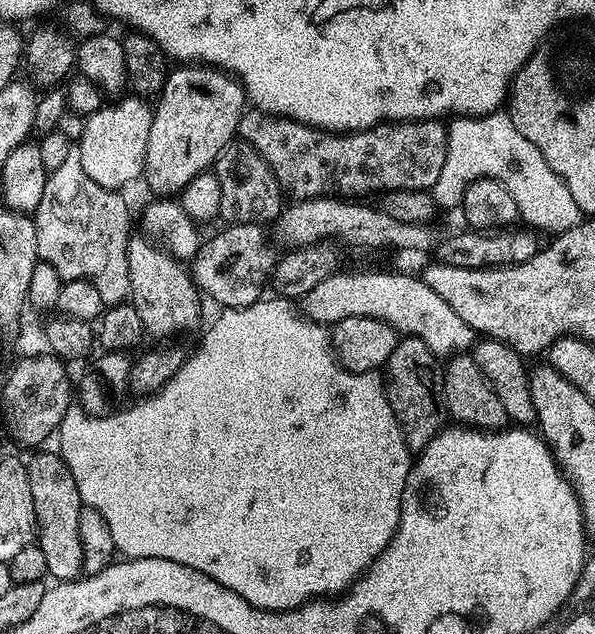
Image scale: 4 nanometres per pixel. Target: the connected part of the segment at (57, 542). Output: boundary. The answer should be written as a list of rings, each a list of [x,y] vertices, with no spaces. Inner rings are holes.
[[[41,449],[27,459],[28,475],[30,476],[30,496],[34,496],[34,512],[36,513],[36,528],[38,545],[46,555],[46,568],[53,579],[61,582],[71,582],[81,577],[82,538],[78,536],[78,520],[82,503],[78,484],[74,484],[74,476],[59,453]]]

